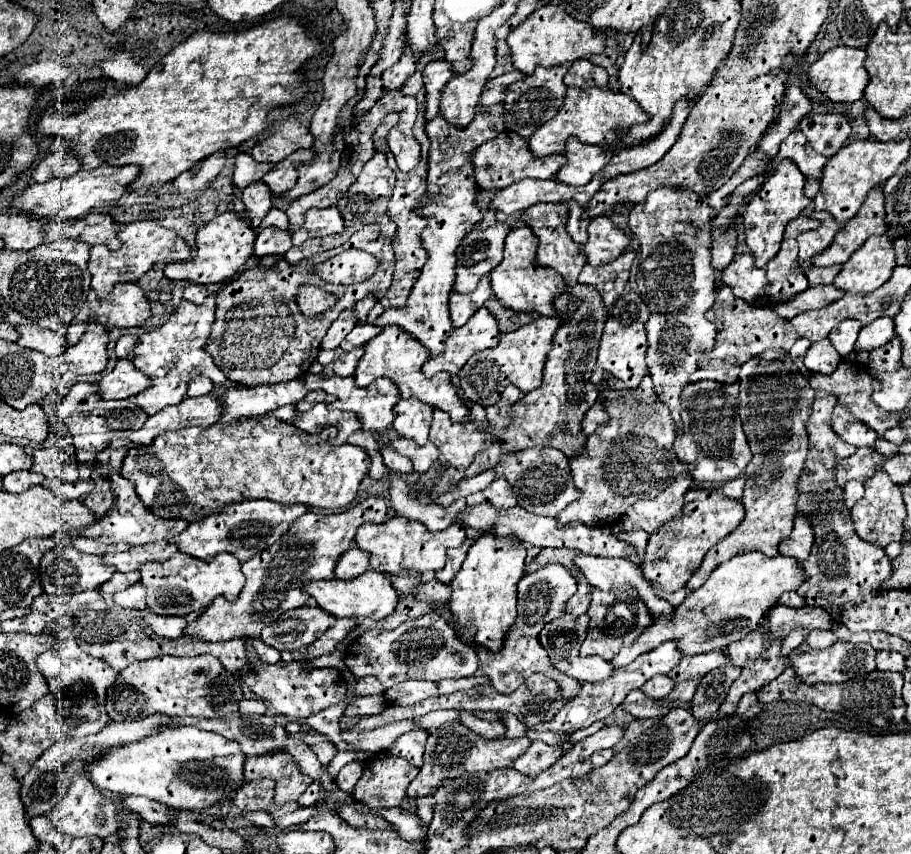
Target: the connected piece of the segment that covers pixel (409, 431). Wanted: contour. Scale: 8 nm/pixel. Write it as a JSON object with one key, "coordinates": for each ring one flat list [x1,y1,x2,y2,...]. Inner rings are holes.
{"coordinates":[[400,398,394,406,394,412,396,420,392,426,400,436,412,438,418,444,428,440,428,430,432,422,432,408,428,404,418,402,416,398]]}

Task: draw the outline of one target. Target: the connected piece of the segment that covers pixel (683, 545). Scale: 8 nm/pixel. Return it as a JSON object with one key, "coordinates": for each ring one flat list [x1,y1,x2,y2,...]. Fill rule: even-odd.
{"coordinates":[[688,490,684,494,682,516,664,522,658,530,650,534,642,562,644,576,654,580,666,592,676,592,684,588,690,576,700,568,706,552,724,536,728,536,742,518,744,506,740,504,740,500,730,500,718,490]]}

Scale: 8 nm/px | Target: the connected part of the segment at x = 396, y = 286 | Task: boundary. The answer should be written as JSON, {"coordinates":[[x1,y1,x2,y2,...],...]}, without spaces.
{"coordinates":[[398,112,388,114,388,116,382,120,382,124,376,128,376,132,374,132,374,148,380,150,380,152,384,152,384,154,388,156,388,166,390,166,390,168,394,170,394,174,396,174,396,184,400,184,400,186,394,188,394,194,392,194,392,198,390,198,390,202,388,202,388,216,396,222,398,234,396,234,396,238,392,240,392,248,394,248,394,256,396,256,396,270,394,270,392,286,390,286,390,290,380,298,380,304,382,304,384,308,404,306,404,302,406,302,406,298,408,298,408,294,410,294,410,290,412,290,412,286,414,286,414,282,416,282,416,278,418,278,422,266,424,266,426,260,428,260,428,254,426,254,426,250,422,248,422,232,424,232,424,228,428,226,428,218,422,216,422,214,418,214,416,208,418,208,420,202,426,202,426,200,430,200,432,196,426,194,424,190,420,192,420,190,414,190,414,188,410,188,410,194,408,194,408,182,410,182,410,178,414,178,414,176,400,172,398,166,396,166,396,160,392,158,392,152,390,152,390,148,388,148,386,136,388,136,388,132,392,130,392,126,398,124,398,118,400,118]]}

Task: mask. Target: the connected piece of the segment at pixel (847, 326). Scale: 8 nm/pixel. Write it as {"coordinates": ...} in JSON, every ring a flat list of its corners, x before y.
{"coordinates":[[844,320,844,322,840,322,840,326,836,326,836,330,832,330,832,334,828,338,840,356,848,356,854,350,854,342,858,338,860,328,862,328,860,322]]}

